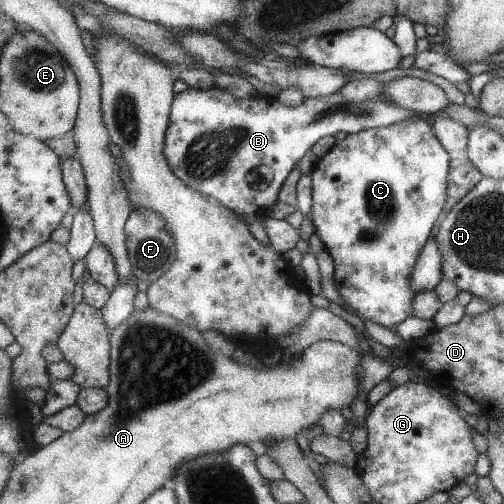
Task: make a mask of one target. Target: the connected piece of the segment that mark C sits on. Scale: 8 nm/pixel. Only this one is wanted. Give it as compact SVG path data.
M418 115L411 120L403 120L389 126L381 126L381 128L373 128L363 130L358 133L346 135L344 139L338 139L329 151L316 162L311 171L313 184L313 206L311 206L311 214L309 216L314 225L316 234L324 243L325 250L333 258L335 270L334 281L341 294L344 306L362 320L369 320L388 328L390 331L397 333L396 326L401 322L405 322L409 317L413 316L413 300L417 294L411 288L411 280L413 280L413 271L415 270L417 261L420 259L421 251L432 238L439 225L441 214L447 205L448 196L448 176L451 168L451 156L445 145L437 138L433 130L430 118Z

